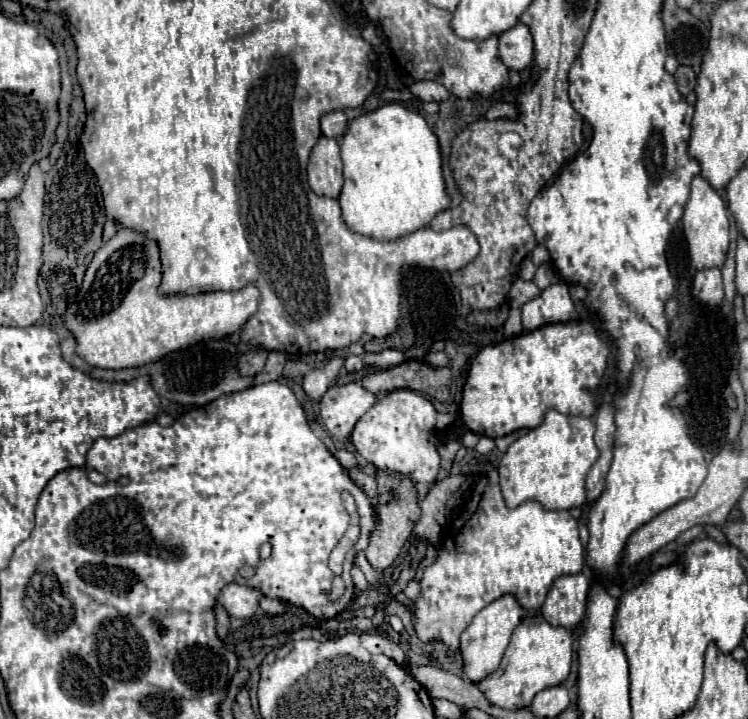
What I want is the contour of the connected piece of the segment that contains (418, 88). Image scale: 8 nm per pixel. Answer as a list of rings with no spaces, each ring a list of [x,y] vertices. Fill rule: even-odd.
[[[420,80],[420,82],[412,84],[410,92],[414,96],[418,96],[422,102],[442,102],[442,100],[446,100],[450,96],[450,92],[442,84],[434,82],[434,80]]]

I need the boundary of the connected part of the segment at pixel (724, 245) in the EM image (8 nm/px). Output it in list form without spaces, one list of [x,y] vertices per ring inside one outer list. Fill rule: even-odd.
[[[696,176],[692,180],[690,200],[686,204],[682,224],[684,224],[684,236],[688,242],[690,264],[696,270],[722,268],[724,260],[726,260],[728,244],[730,244],[730,220],[728,220],[728,212],[726,212],[722,198],[718,196],[716,190],[712,190],[712,186],[702,176]]]

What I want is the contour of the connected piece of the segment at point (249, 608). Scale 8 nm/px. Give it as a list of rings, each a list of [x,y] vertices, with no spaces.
[[[232,582],[220,590],[218,602],[226,608],[226,612],[232,618],[250,618],[258,608],[260,596],[262,592],[258,588],[250,588],[250,586]]]

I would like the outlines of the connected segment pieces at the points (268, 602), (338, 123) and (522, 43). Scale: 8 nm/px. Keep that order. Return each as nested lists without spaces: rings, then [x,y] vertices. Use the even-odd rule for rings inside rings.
[[[262,598],[260,600],[260,608],[266,612],[266,614],[282,614],[286,604],[282,600],[276,600],[276,598]]]
[[[334,110],[334,112],[328,112],[320,118],[320,128],[322,128],[322,134],[324,136],[332,136],[332,138],[338,138],[344,134],[344,128],[348,126],[348,120],[344,116],[344,112],[340,110]]]
[[[518,22],[512,30],[500,34],[498,40],[498,56],[508,70],[524,70],[530,66],[534,56],[534,42],[526,24]]]

